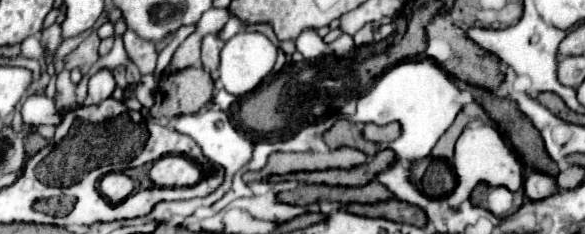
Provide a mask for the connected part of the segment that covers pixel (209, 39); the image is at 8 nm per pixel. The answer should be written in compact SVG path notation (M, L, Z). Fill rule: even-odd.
M205 35L201 41L201 61L207 71L215 71L219 65L219 53L223 49L223 41L215 35Z

